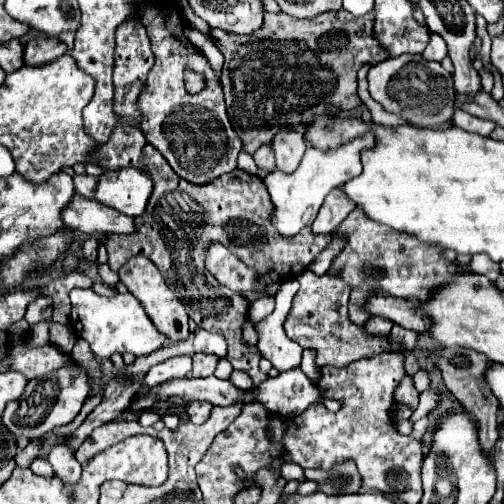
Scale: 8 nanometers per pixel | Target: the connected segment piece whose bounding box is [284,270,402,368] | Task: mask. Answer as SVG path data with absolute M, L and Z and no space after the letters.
M312 270L300 274L296 278L300 282L300 290L292 300L292 310L286 318L284 330L290 340L298 342L302 348L314 348L318 352L316 366L336 366L344 368L346 364L360 360L364 356L374 356L376 352L398 352L400 346L388 346L386 338L370 338L362 326L356 326L348 320L346 310L346 288L348 284L340 284L336 276L316 276Z

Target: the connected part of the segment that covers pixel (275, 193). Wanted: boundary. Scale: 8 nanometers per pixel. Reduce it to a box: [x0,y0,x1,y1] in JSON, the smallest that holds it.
[264,132,374,238]

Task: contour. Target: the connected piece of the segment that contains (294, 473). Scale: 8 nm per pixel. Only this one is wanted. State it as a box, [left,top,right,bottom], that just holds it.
[282,460,306,483]

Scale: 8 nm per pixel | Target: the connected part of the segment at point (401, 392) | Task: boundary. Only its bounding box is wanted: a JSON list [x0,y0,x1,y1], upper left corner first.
[396,376,418,412]

